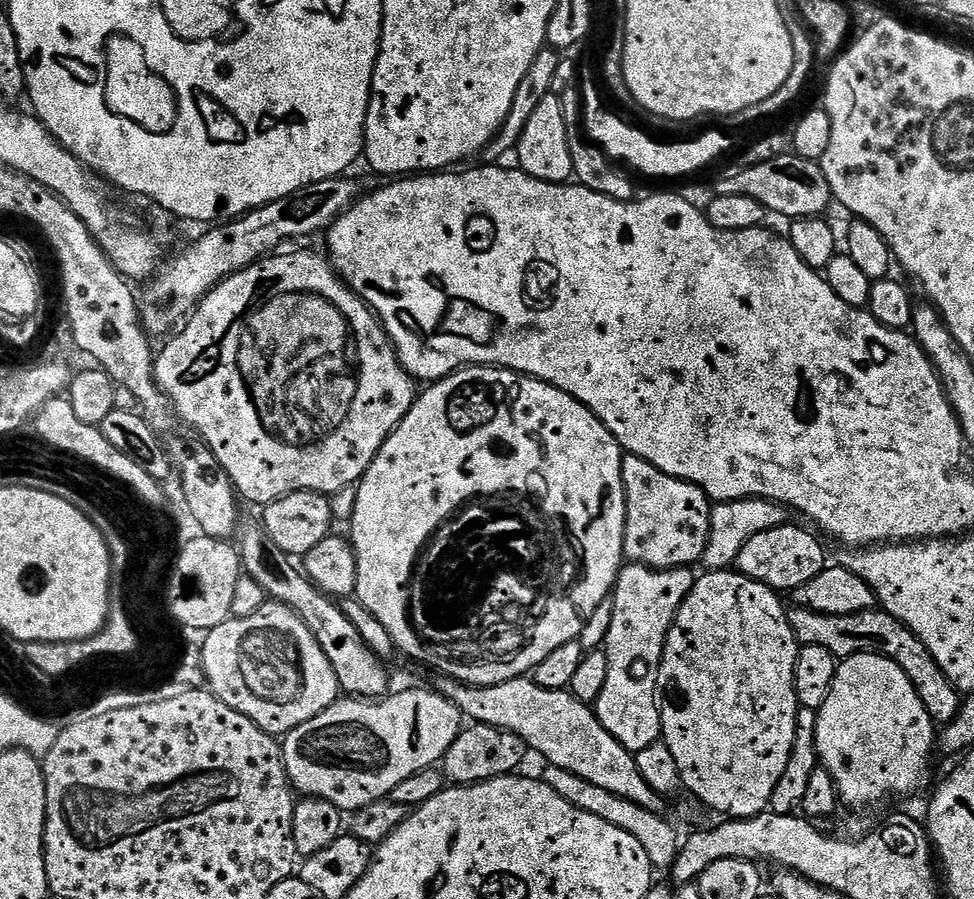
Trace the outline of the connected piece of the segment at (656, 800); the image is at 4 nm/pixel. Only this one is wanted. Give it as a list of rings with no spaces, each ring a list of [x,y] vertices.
[[[437,675],[435,677],[436,684],[434,684],[435,691],[439,692],[440,695],[444,696],[454,707],[460,712],[461,717],[467,718],[472,724],[485,724],[486,726],[494,726],[495,728],[501,728],[507,732],[513,732],[518,734],[522,738],[524,744],[541,756],[545,761],[545,765],[561,768],[562,770],[570,770],[570,774],[578,774],[578,778],[586,778],[586,782],[594,782],[594,786],[599,786],[602,790],[610,790],[610,794],[618,794],[618,798],[626,798],[626,802],[634,802],[638,806],[642,806],[646,810],[651,812],[658,812],[661,814],[667,813],[669,801],[665,797],[657,794],[652,787],[646,782],[646,778],[642,778],[642,770],[638,770],[638,762],[636,761],[635,755],[622,746],[622,742],[618,742],[618,738],[614,738],[614,734],[610,734],[610,730],[606,730],[606,726],[602,726],[602,722],[596,716],[595,711],[589,705],[584,704],[576,696],[572,695],[571,691],[568,690],[546,690],[542,686],[536,684],[535,679],[532,678],[521,678],[518,680],[511,680],[510,682],[502,682],[498,686],[474,686],[473,684],[461,684],[459,680],[450,680],[446,676]]]

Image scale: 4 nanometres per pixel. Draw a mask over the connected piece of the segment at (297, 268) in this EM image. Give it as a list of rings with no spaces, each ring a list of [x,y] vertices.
[[[323,251],[320,252],[292,252],[289,256],[273,254],[257,264],[251,264],[249,268],[243,268],[241,272],[227,276],[196,305],[196,311],[187,317],[183,327],[167,341],[169,344],[161,352],[159,349],[155,353],[156,382],[168,395],[177,417],[183,423],[185,420],[200,435],[197,437],[207,444],[214,458],[218,458],[218,462],[232,479],[239,499],[249,500],[257,506],[272,504],[278,498],[295,492],[331,494],[359,485],[366,470],[374,462],[378,450],[382,450],[392,431],[404,421],[418,395],[417,381],[401,366],[396,349],[392,347],[392,339],[386,334],[384,325],[376,317],[372,307],[340,279],[331,259]]]

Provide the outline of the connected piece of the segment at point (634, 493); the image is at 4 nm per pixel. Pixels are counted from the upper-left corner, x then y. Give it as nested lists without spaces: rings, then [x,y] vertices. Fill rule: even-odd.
[[[625,455],[622,462],[622,482],[624,483],[624,501],[626,502],[626,518],[624,519],[624,558],[625,561],[634,564],[645,564],[648,568],[687,568],[696,566],[704,559],[704,551],[710,538],[710,514],[712,504],[704,490],[697,484],[689,484],[687,480],[679,480],[662,470],[658,470],[650,462],[646,462],[637,456]]]

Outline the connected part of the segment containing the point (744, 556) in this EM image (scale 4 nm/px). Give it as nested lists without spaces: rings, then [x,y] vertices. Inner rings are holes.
[[[789,522],[774,530],[754,534],[754,538],[750,538],[746,546],[742,546],[742,554],[738,554],[734,565],[735,571],[762,582],[767,588],[774,588],[781,594],[791,593],[792,589],[822,574],[826,566],[824,548],[820,545],[819,538],[815,536],[817,533],[812,532],[799,528],[795,522]]]

